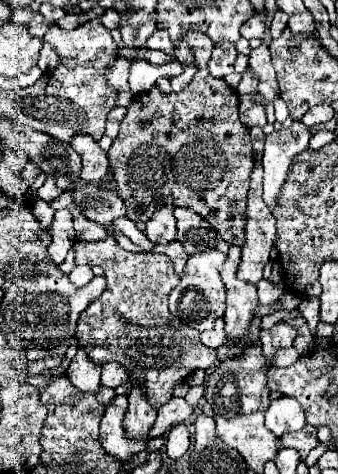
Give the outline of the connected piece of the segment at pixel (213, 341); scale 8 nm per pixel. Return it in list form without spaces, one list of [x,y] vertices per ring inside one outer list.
[[[218,322],[218,326],[214,330],[202,332],[202,342],[210,348],[220,348],[222,344],[226,344],[226,334],[224,334],[224,322]]]

